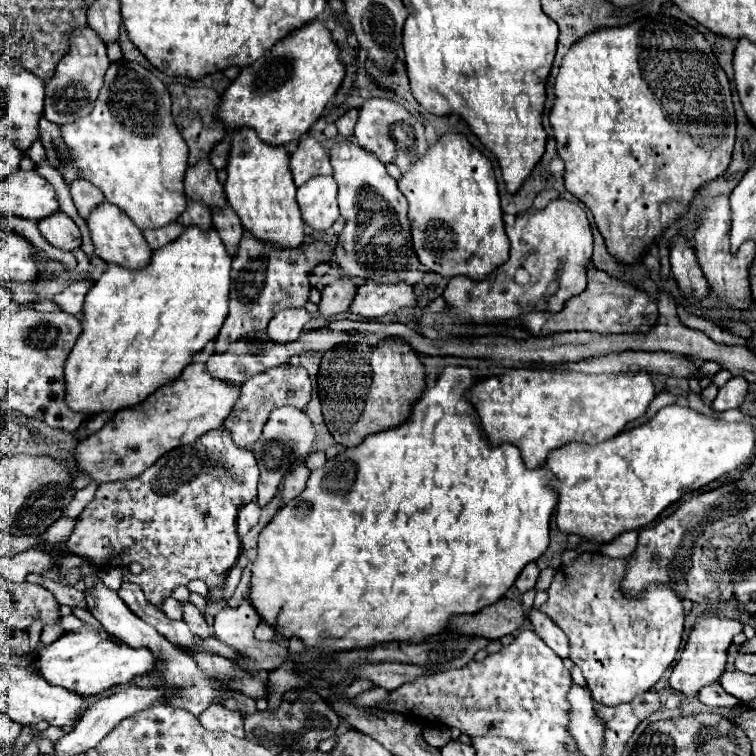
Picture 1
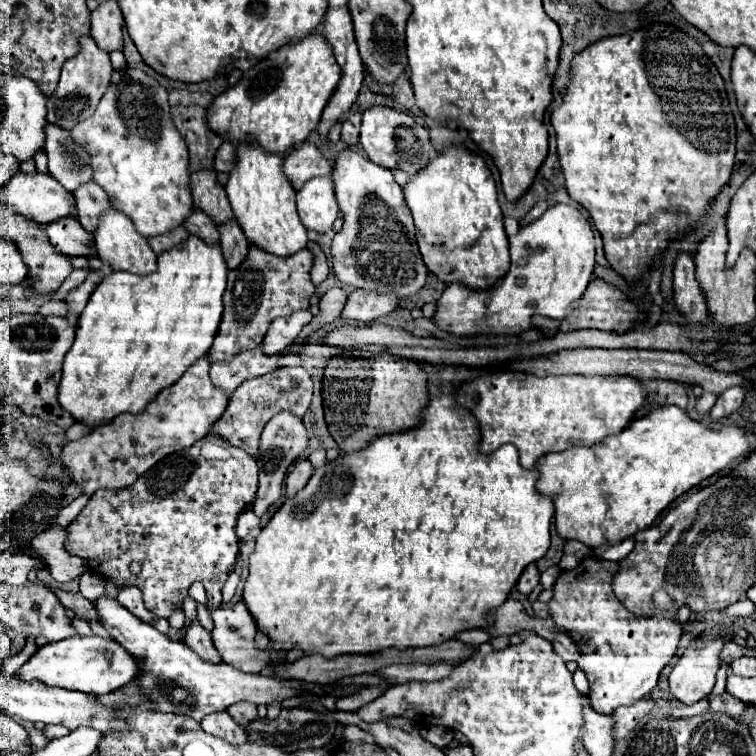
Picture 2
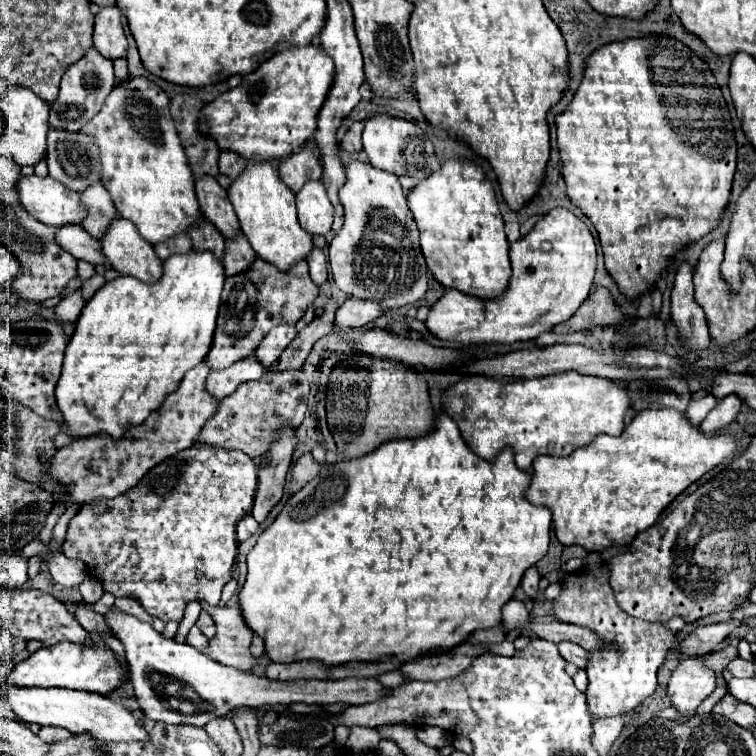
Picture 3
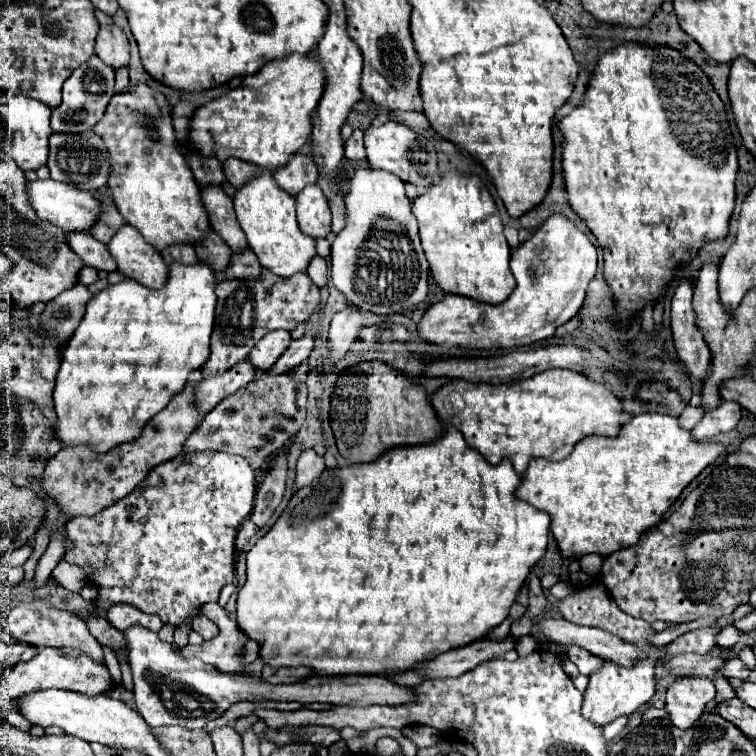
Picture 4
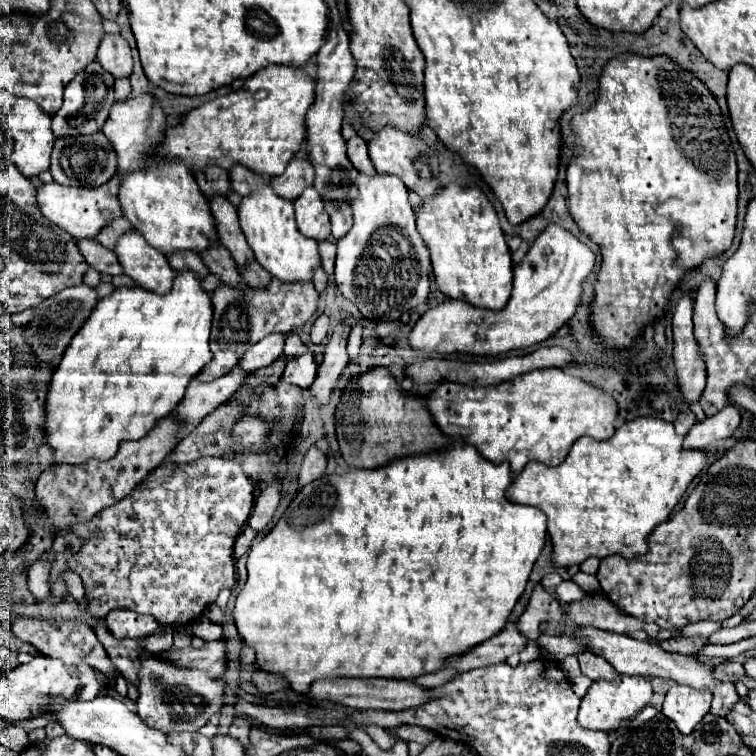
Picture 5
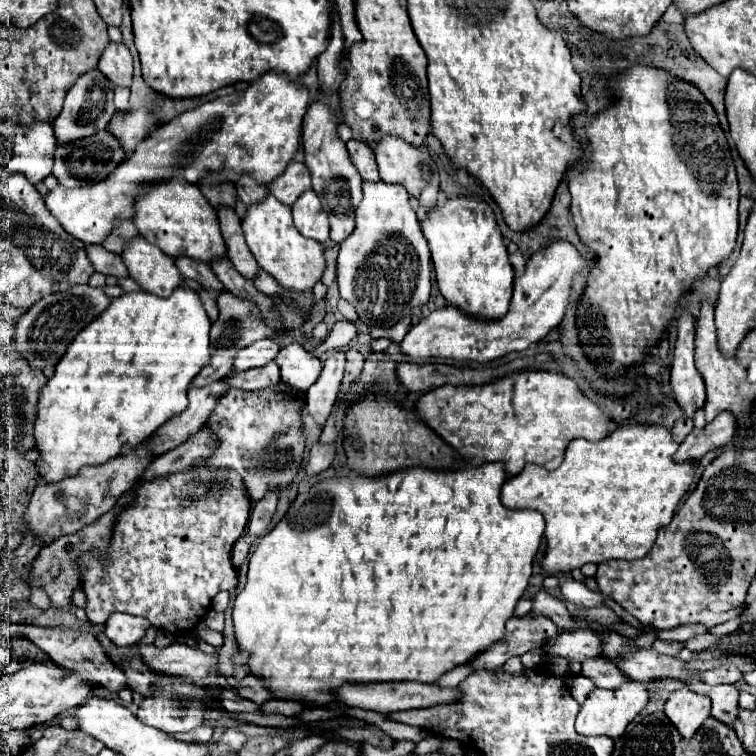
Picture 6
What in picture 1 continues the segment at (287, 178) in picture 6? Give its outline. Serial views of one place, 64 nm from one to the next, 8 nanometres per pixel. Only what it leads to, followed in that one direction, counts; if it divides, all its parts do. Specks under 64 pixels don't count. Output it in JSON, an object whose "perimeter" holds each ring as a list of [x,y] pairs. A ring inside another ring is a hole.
{"perimeter":[[[304,136],[298,144],[298,150],[290,156],[290,170],[296,186],[302,186],[312,176],[332,174],[332,164],[326,156],[326,150],[312,136]]]}

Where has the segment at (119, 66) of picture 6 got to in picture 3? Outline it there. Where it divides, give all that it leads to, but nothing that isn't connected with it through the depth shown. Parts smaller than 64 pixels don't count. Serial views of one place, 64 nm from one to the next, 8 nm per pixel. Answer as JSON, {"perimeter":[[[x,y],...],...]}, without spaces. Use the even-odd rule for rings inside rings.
{"perimeter":[[[104,6],[94,20],[94,48],[106,58],[126,56],[126,36],[120,22],[118,6]]]}

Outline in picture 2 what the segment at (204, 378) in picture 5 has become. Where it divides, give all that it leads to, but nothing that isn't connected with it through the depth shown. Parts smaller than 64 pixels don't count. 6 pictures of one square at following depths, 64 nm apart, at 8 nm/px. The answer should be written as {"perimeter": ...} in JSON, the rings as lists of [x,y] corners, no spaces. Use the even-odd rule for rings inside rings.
{"perimeter":[[[250,244],[248,256],[238,268],[230,270],[228,274],[228,288],[224,292],[224,318],[220,322],[216,340],[208,352],[208,360],[232,358],[236,350],[258,346],[274,318],[288,316],[300,308],[308,308],[314,294],[314,284],[310,280],[312,264],[314,254],[308,248],[292,256],[280,258]]]}

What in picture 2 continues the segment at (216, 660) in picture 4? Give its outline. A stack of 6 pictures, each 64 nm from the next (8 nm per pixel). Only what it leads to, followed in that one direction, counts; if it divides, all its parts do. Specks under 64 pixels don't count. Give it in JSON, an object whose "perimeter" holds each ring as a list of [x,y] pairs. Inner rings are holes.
{"perimeter":[[[238,602],[230,608],[216,608],[210,612],[212,620],[214,620],[214,630],[212,630],[212,640],[216,650],[220,652],[222,660],[230,666],[234,666],[236,670],[242,672],[252,672],[252,674],[262,674],[266,670],[270,670],[274,666],[276,652],[274,650],[260,650],[254,644],[254,636],[256,636],[256,620],[252,618],[252,614],[248,612],[244,602]]]}

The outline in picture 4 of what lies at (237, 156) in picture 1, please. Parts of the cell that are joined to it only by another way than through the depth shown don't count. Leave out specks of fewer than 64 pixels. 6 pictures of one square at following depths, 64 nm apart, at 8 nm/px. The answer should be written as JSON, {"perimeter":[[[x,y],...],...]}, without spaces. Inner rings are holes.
{"perimeter":[[[260,170],[258,176],[250,178],[242,188],[236,190],[234,210],[248,238],[248,246],[252,246],[262,266],[268,266],[268,270],[278,276],[292,276],[308,268],[310,260],[316,256],[314,238],[306,236],[298,228],[294,196],[290,196],[276,184],[272,170]]]}

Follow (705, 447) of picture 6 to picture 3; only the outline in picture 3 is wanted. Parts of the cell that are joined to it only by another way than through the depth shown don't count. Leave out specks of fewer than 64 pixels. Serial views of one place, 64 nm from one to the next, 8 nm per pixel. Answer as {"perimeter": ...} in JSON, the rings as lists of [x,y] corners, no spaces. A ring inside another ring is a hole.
{"perimeter":[[[736,394],[724,396],[714,410],[710,410],[710,414],[706,416],[706,420],[700,424],[702,432],[712,432],[712,430],[720,430],[726,424],[730,424],[732,420],[736,420],[736,414],[740,410],[740,398]]]}

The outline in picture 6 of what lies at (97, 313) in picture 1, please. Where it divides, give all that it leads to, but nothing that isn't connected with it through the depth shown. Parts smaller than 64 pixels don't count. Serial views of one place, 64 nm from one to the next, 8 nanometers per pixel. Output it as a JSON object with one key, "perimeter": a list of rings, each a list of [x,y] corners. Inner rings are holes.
{"perimeter":[[[180,284],[170,298],[154,298],[154,294],[144,290],[112,298],[108,308],[78,332],[58,362],[54,376],[40,392],[34,422],[36,448],[46,462],[46,468],[38,466],[40,476],[58,482],[68,474],[76,474],[82,466],[104,464],[120,454],[124,442],[142,442],[168,418],[180,414],[188,404],[186,390],[192,378],[210,362],[208,334],[210,318],[198,292],[186,284]]]}

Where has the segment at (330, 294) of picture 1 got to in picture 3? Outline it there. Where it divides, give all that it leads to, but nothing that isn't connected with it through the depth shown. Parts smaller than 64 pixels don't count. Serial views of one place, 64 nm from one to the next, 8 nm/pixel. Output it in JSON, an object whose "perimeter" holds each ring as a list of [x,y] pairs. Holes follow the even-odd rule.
{"perimeter":[[[324,304],[324,312],[322,312],[318,318],[314,318],[310,324],[306,324],[306,326],[298,332],[298,336],[290,342],[288,348],[300,350],[300,352],[310,352],[312,344],[314,344],[318,338],[322,338],[326,332],[332,330],[334,314],[336,314],[334,304]]]}

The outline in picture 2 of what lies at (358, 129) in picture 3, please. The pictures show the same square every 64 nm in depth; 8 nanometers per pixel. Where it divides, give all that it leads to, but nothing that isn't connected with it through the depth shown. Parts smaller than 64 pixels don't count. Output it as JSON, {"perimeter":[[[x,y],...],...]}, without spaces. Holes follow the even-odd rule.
{"perimeter":[[[350,114],[342,122],[342,142],[346,146],[354,146],[358,142],[358,128],[360,128],[360,114]]]}

